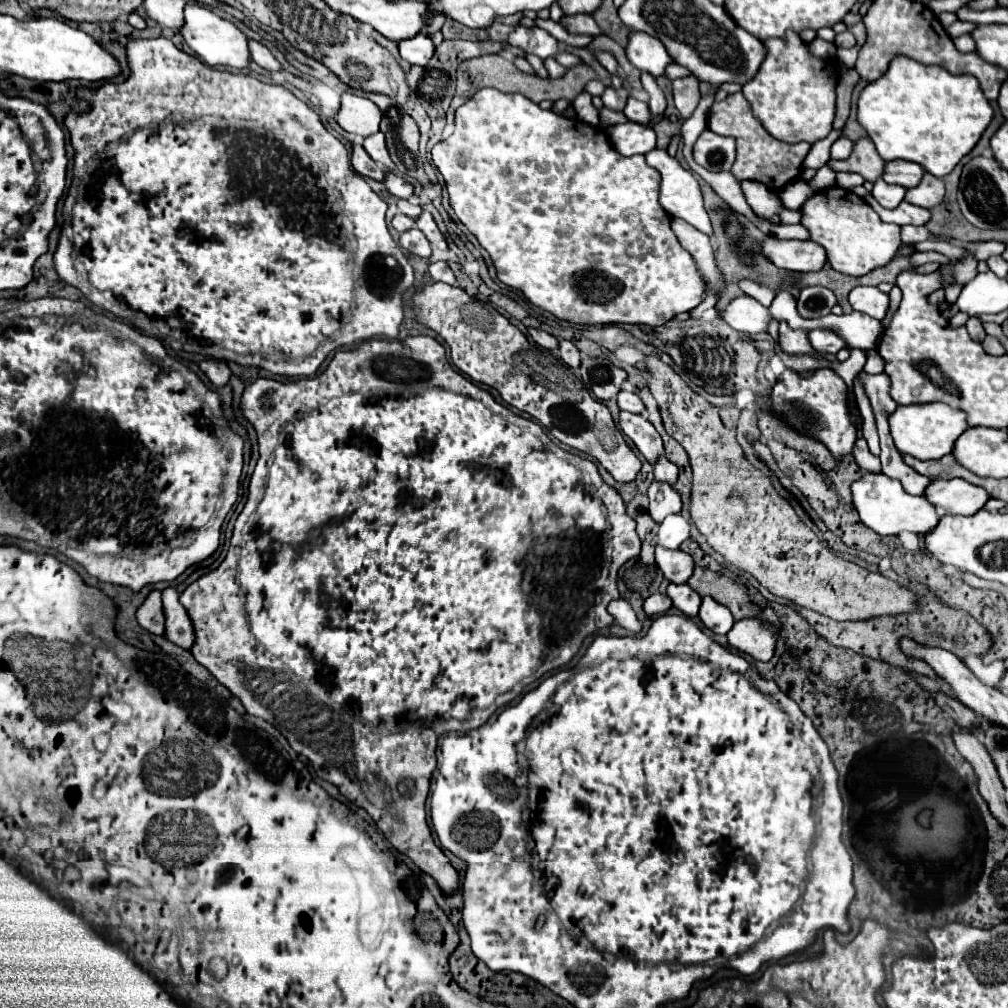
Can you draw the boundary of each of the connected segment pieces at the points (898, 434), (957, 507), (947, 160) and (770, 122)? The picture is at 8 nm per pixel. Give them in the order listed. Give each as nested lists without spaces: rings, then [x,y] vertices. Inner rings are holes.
[[[911,404],[897,406],[895,412],[887,414],[891,436],[901,454],[919,458],[919,460],[935,460],[953,450],[955,438],[967,430],[965,414],[961,410],[953,410],[947,404]]]
[[[951,478],[951,480],[931,480],[925,488],[925,498],[933,506],[941,506],[951,514],[975,514],[983,508],[983,504],[989,500],[989,494],[985,494],[983,488],[969,484],[963,478]]]
[[[895,56],[887,68],[887,74],[883,74],[879,80],[869,82],[861,92],[857,100],[857,120],[867,130],[867,136],[873,140],[879,156],[889,160],[909,160],[921,164],[929,174],[943,178],[947,176],[957,162],[971,152],[971,148],[981,138],[983,130],[993,118],[993,110],[983,96],[977,80],[973,76],[953,76],[947,70],[939,66],[925,66],[909,56]]]
[[[791,30],[783,38],[771,38],[763,42],[767,46],[767,58],[751,82],[743,86],[745,98],[753,106],[753,114],[777,140],[795,144],[815,144],[831,132],[835,116],[835,70],[837,60],[821,60],[809,54],[805,42]]]

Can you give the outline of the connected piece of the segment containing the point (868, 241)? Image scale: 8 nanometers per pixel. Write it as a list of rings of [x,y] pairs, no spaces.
[[[831,186],[815,192],[805,200],[801,210],[801,224],[809,230],[809,240],[827,250],[829,266],[851,276],[863,276],[879,266],[891,262],[901,246],[901,226],[883,222],[877,212],[851,190]]]

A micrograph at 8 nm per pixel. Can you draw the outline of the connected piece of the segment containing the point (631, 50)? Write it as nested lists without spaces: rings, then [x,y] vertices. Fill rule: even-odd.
[[[631,30],[627,34],[625,54],[635,68],[651,72],[653,76],[663,76],[665,66],[671,62],[671,56],[659,38],[651,38],[649,34],[637,30]]]

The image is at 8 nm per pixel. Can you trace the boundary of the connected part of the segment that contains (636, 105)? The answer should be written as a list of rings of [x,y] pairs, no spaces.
[[[629,96],[627,100],[627,106],[625,106],[625,116],[637,124],[647,124],[651,120],[651,112],[649,112],[649,106],[645,102],[639,102],[635,100],[633,96]]]

